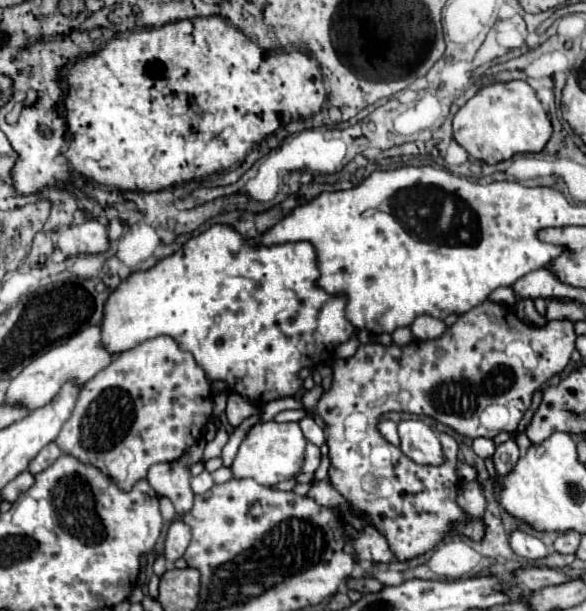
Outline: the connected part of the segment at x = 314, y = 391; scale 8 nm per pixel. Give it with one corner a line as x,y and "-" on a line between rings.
313,386
311,390
307,390
305,394
303,394
303,408
305,410
313,410
315,408
315,404
317,404
317,400
321,398
321,394
323,394
323,390
321,390
321,386

